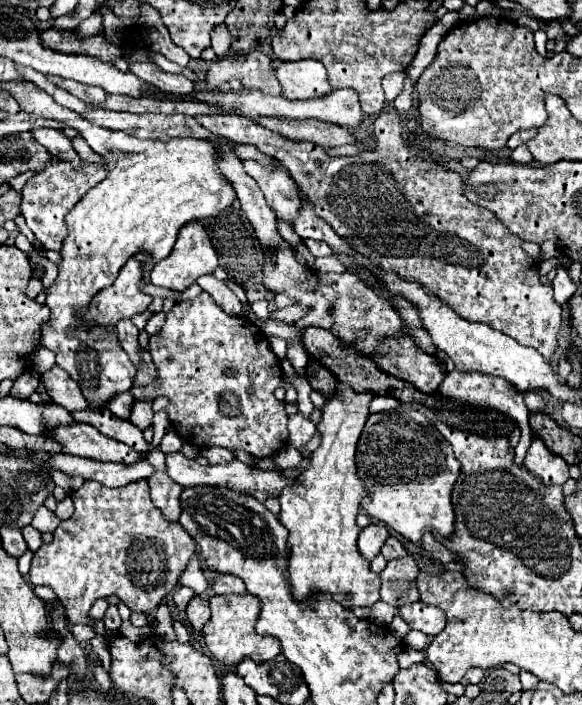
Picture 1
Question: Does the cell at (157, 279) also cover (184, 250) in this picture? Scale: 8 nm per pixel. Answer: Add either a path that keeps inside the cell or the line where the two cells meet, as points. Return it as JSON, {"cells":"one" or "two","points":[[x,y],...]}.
{"cells":"one","points":[[167,278]]}

